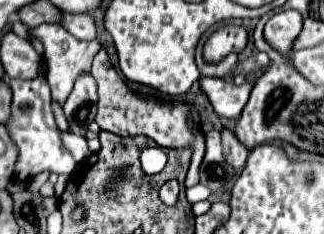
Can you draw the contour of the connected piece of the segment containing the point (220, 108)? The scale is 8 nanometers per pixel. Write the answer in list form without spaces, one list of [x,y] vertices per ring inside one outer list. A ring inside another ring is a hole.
[[[200,77],[198,85],[200,91],[208,97],[214,113],[222,119],[238,119],[252,91],[250,83],[234,85],[232,81],[212,79],[212,77]]]

